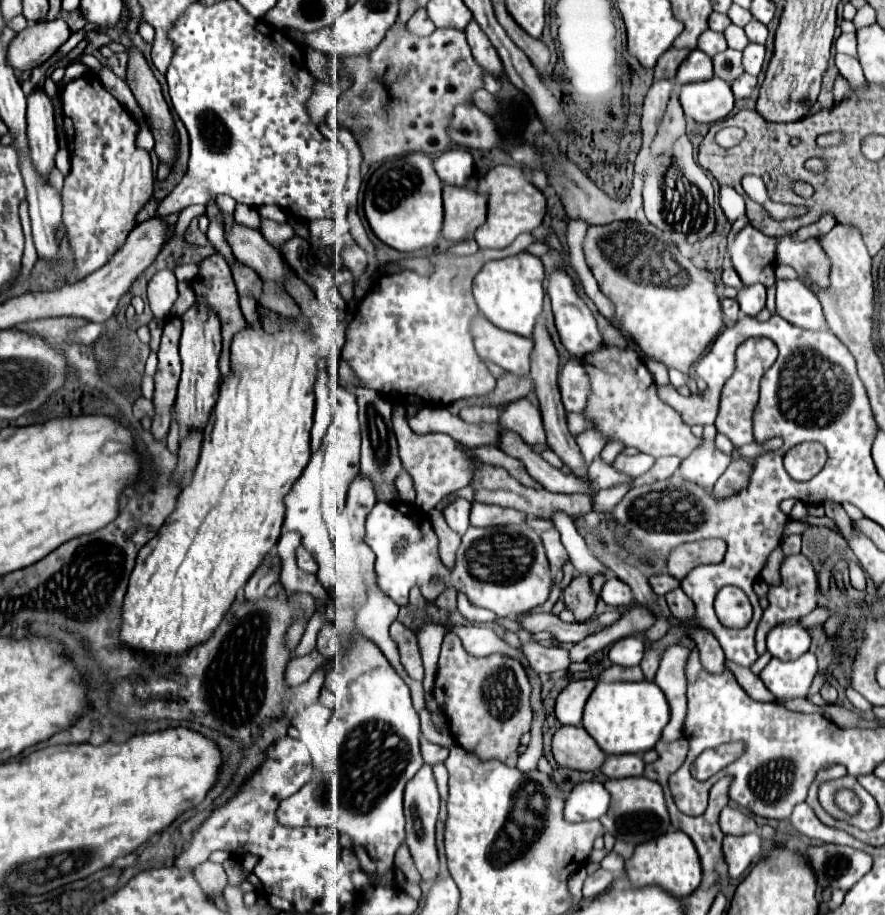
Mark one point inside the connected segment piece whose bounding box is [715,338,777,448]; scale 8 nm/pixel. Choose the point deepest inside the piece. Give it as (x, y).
(735, 419)

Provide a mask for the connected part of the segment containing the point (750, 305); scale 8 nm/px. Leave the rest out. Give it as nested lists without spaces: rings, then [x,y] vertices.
[[[763,284],[743,286],[737,294],[737,302],[739,302],[743,314],[757,316],[765,308],[765,286]]]

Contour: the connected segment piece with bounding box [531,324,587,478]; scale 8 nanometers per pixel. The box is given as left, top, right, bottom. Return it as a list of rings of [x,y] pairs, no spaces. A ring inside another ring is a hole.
[[[537,324],[533,330],[533,340],[535,340],[535,350],[531,354],[531,378],[535,382],[535,394],[539,400],[539,410],[541,410],[541,418],[543,418],[543,426],[545,426],[545,434],[547,434],[547,444],[551,446],[551,450],[569,466],[573,468],[575,476],[587,478],[587,468],[583,464],[579,446],[575,442],[575,438],[571,438],[567,424],[565,424],[565,410],[561,404],[561,396],[559,396],[559,388],[557,388],[557,374],[559,374],[559,354],[551,342],[549,332],[545,330],[543,324]]]

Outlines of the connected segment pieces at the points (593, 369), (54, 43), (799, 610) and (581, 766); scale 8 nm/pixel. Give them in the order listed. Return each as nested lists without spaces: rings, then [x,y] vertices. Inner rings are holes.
[[[603,344],[599,350],[583,356],[571,356],[571,360],[579,362],[589,376],[591,388],[583,414],[591,430],[599,430],[607,440],[623,442],[625,446],[633,446],[655,458],[673,454],[685,456],[701,446],[703,440],[693,436],[691,426],[679,416],[679,412],[659,398],[653,374],[635,350]]]
[[[63,18],[53,22],[37,22],[15,36],[9,44],[7,58],[15,70],[33,70],[47,62],[71,36]]]
[[[803,554],[789,556],[789,558],[783,560],[783,564],[781,564],[781,582],[775,584],[775,586],[769,586],[769,594],[767,594],[769,606],[763,610],[762,618],[755,633],[757,654],[765,652],[765,636],[773,626],[777,626],[781,622],[797,622],[797,620],[801,620],[803,616],[807,616],[809,612],[815,610],[815,604],[817,604],[815,588],[817,588],[817,574],[813,570],[811,562]]]
[[[561,726],[553,736],[553,756],[559,766],[593,772],[605,762],[605,752],[583,726]]]

